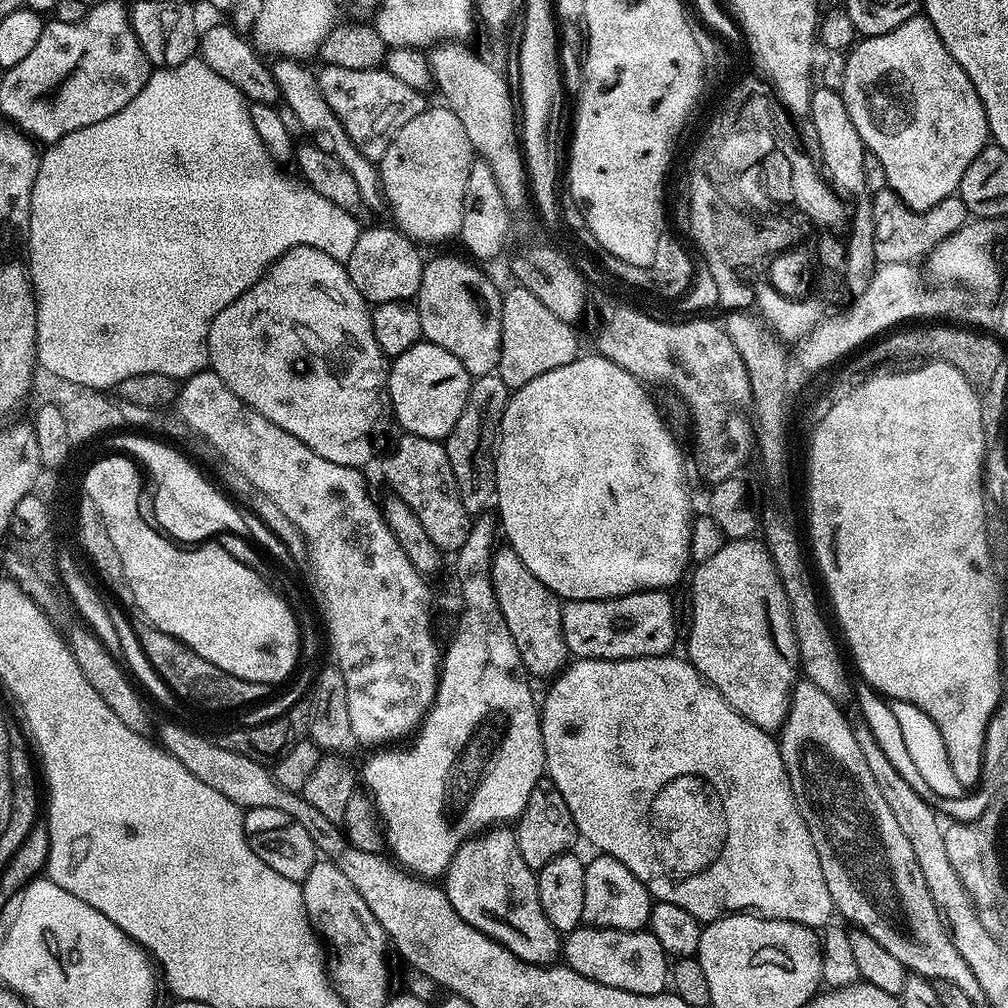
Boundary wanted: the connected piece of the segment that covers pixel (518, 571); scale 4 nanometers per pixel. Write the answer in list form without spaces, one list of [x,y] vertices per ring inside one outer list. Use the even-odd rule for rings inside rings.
[[[510,546],[503,547],[497,547],[493,551],[490,570],[502,618],[506,618],[510,634],[514,634],[514,642],[518,646],[518,654],[525,669],[533,677],[546,676],[550,672],[557,673],[570,660],[570,653],[562,634],[562,601],[538,578],[534,578],[534,574],[530,574],[522,558],[518,558],[518,554]]]

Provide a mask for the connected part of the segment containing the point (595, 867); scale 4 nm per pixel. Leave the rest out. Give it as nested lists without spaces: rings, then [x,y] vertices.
[[[603,854],[593,857],[592,861],[589,859],[584,865],[586,894],[582,897],[583,923],[594,928],[641,931],[652,913],[652,895],[646,890],[646,886],[642,886],[642,882],[638,882],[638,878],[634,878],[634,874],[630,874],[630,870],[626,870],[626,866],[622,866],[622,862]]]

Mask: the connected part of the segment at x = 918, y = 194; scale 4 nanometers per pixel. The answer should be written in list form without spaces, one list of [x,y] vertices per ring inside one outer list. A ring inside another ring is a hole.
[[[912,16],[902,26],[881,36],[865,36],[847,53],[845,81],[839,93],[846,102],[850,122],[862,138],[865,149],[880,163],[887,187],[898,194],[907,208],[930,210],[960,187],[966,166],[989,143],[988,119],[984,107],[962,66],[946,50],[942,38],[928,17]]]

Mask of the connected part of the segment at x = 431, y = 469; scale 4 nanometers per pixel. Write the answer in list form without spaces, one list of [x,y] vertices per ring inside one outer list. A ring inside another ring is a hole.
[[[411,434],[401,437],[384,460],[384,480],[397,498],[418,514],[418,522],[422,522],[426,534],[430,534],[430,542],[434,542],[434,546],[445,553],[459,553],[468,537],[470,514],[466,506],[462,506],[458,482],[454,482],[454,470],[450,470],[450,458],[444,445],[441,441]]]

